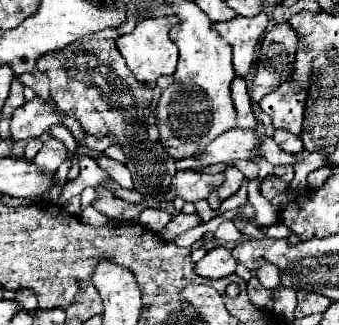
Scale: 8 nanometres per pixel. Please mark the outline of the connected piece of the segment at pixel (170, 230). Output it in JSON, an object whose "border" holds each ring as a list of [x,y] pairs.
{"border":[[[180,213],[180,215],[174,215],[170,219],[170,223],[162,231],[158,231],[156,235],[162,237],[162,241],[170,243],[170,241],[174,241],[174,237],[186,233],[188,229],[196,227],[198,223],[200,223],[200,217],[198,215],[184,215],[184,213]]]}

